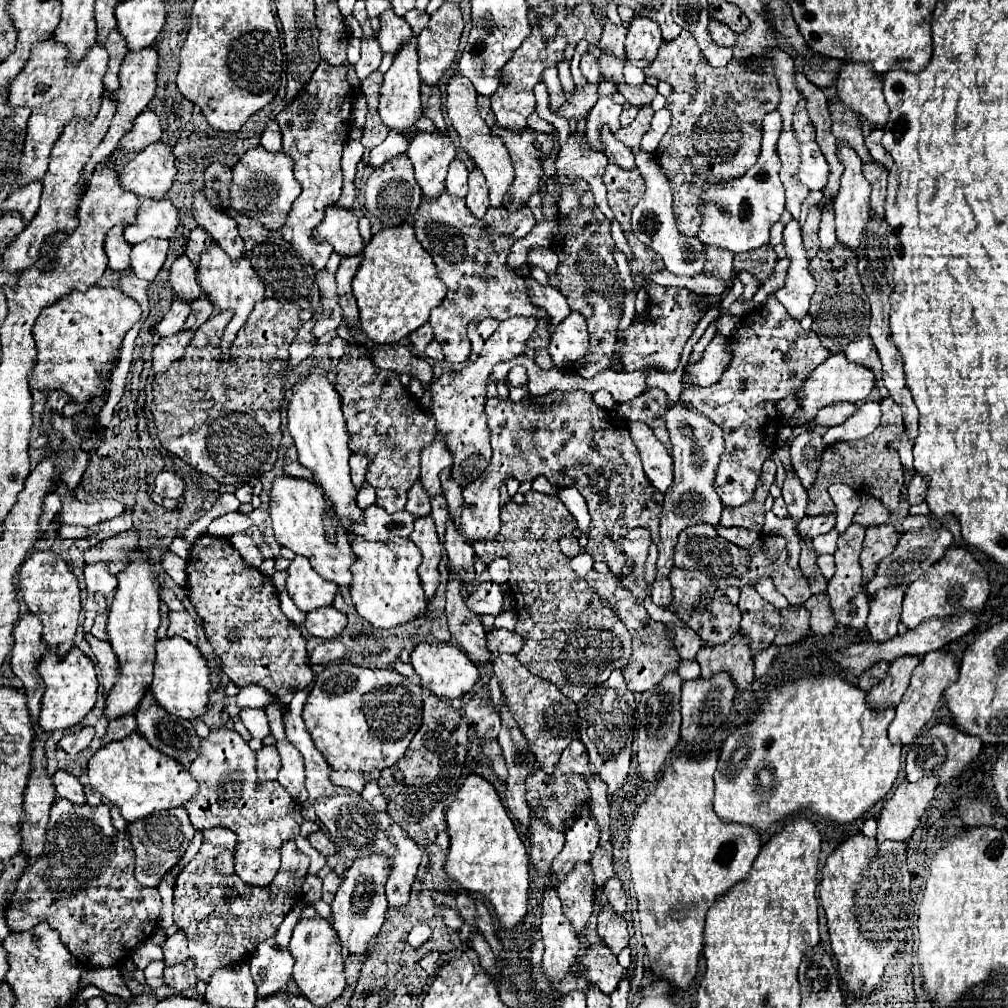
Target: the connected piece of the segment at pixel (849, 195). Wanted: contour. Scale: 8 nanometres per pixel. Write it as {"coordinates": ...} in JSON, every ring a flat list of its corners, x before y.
{"coordinates":[[837,142,837,148,839,148,839,160,843,162,845,170,841,174,841,188,835,196,835,228,837,228,837,242,847,248,847,250,857,250,859,248,859,242,863,238,863,232,865,232,865,224,869,222,871,218,871,208,869,208,869,194,871,194,871,184,865,180,861,168,863,168,863,162,861,158,845,144,845,142]]}

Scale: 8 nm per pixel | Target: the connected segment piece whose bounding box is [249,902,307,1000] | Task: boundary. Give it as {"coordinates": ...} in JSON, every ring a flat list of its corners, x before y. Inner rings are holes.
{"coordinates":[[299,902,283,920,277,934,257,946,257,950,251,954,251,976,257,986,257,998,269,998,271,994,277,994,287,988,287,982,291,978,293,968,293,956,289,952,289,938,293,932,293,926,301,920,301,910,307,906,307,902]]}

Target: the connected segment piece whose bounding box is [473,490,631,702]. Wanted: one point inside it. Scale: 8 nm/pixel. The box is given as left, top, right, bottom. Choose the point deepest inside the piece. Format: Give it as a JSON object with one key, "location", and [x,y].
{"location":[572,638]}

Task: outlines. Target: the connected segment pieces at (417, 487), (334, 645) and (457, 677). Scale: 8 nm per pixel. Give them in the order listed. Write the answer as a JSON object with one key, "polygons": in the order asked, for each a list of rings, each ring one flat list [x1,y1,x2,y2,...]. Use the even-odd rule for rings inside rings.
{"polygons":[[[413,484,413,488,409,490,409,500,405,510,413,516,413,518,423,518,431,512,431,504,429,504,429,496,425,494,425,490,421,488,421,484]],[[329,640,327,644,321,644,321,646,317,646,317,648,311,652,309,662,311,662,311,664,331,664,331,662,341,660,341,658,345,658,345,656,347,656,345,646,343,646,341,642,337,642,337,640]],[[419,642,411,652,411,666,421,676,421,686,429,688,439,698,459,698,461,694,469,692,479,678,477,666,467,658,465,652,449,642]]]}

